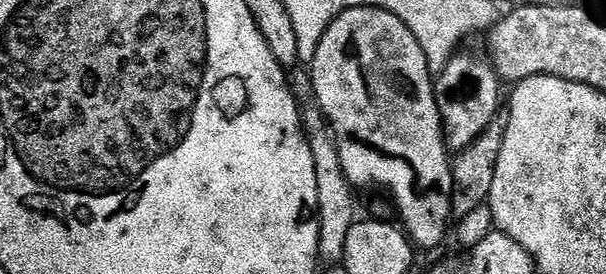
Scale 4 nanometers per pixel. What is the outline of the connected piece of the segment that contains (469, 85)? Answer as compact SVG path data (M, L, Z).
M455 53L443 64L434 76L433 90L448 146L469 145L490 125L499 111L499 87L501 80L486 58Z

